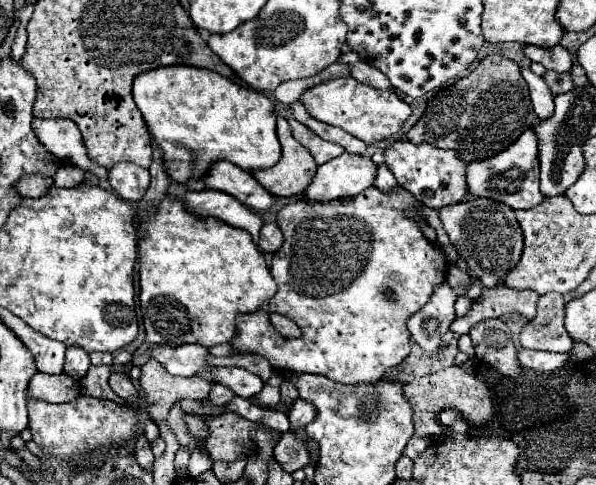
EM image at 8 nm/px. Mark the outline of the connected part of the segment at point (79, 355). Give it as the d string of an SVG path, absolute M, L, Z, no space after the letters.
M71 346L65 354L65 366L63 366L63 372L75 380L81 380L87 370L89 370L89 354L83 350L83 348L77 348L77 346Z

